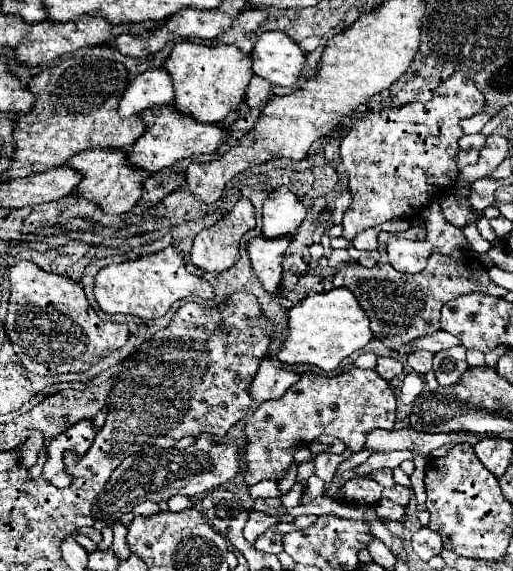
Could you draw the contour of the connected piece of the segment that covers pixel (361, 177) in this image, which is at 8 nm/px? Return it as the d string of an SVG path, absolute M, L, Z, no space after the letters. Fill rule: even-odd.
M453 73L451 79L443 81L439 89L435 89L435 95L431 101L421 103L415 101L411 105L401 105L399 109L381 109L377 113L369 113L351 127L347 137L341 141L341 161L345 165L345 173L349 179L349 191L353 193L351 209L343 217L343 237L347 241L353 241L363 229L381 225L389 219L407 219L415 217L431 199L431 195L441 195L457 179L459 165L457 165L457 153L459 153L459 139L465 135L461 121L477 115L485 109L483 91L465 75L465 73ZM433 177L433 185L427 181Z

